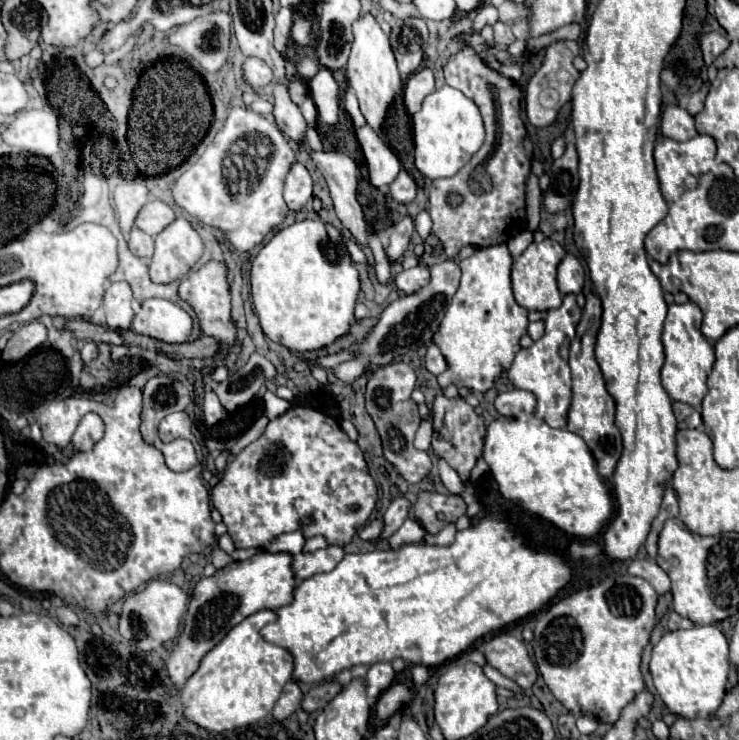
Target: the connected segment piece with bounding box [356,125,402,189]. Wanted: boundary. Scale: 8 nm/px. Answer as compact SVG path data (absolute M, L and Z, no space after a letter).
M368 125L356 129L356 137L360 141L360 147L370 169L370 183L378 189L386 189L402 169L398 157L384 145L378 133Z

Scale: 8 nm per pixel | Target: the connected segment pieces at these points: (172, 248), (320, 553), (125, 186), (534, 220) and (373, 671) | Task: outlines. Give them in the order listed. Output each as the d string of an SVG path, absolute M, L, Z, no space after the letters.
M178 215L164 231L156 235L156 251L150 261L154 283L182 279L202 255L202 239L184 215Z
M328 545L314 553L294 555L294 573L298 579L308 579L310 575L332 571L344 557L344 549L338 545Z
M142 177L122 179L122 183L118 183L118 187L114 189L114 203L122 231L130 231L140 207L146 201L148 201L148 189Z
M534 173L528 175L526 181L526 229L534 231L540 221L540 187L538 187L538 177Z
M374 663L366 675L366 695L376 699L382 691L390 687L394 679L394 669L390 663Z

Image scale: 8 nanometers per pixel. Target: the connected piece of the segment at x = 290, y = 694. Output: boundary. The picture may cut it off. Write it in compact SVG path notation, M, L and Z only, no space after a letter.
M288 681L288 683L284 685L284 691L282 691L280 699L278 699L276 705L274 705L272 715L274 715L276 719L286 719L286 717L290 717L290 715L300 707L300 701L302 701L302 691L300 691L298 683L296 683L296 681Z

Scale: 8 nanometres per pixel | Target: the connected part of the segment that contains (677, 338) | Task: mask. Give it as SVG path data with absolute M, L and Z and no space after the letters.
M686 301L682 305L672 303L668 307L668 317L664 323L662 343L664 343L664 367L662 367L662 385L670 399L688 403L692 407L698 407L708 393L708 375L714 367L714 349L706 341L706 337L700 333L702 325L702 311L694 301Z

